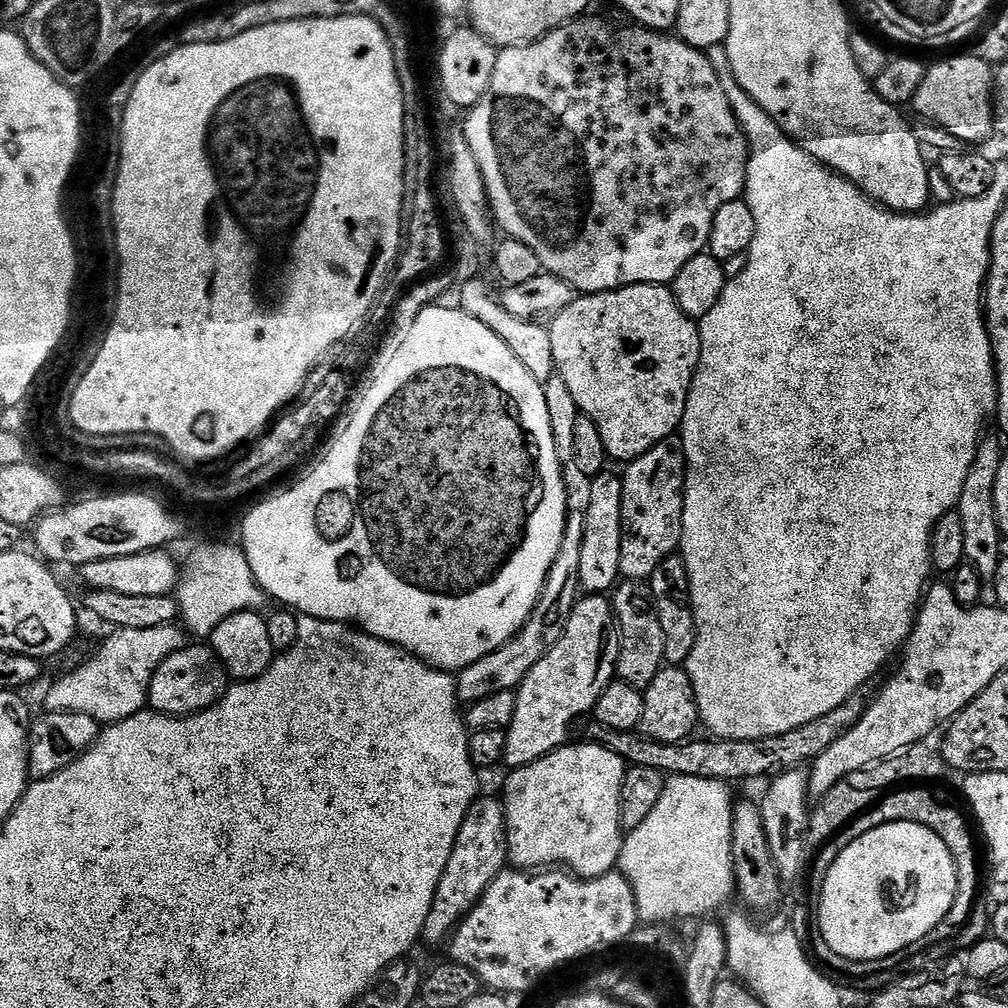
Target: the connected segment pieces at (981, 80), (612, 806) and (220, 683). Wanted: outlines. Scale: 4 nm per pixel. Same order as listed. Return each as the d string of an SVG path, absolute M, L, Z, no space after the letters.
M975 54L968 56L952 56L941 64L927 69L922 86L918 86L918 94L914 108L920 111L924 120L944 129L949 137L957 136L965 140L965 145L976 146L979 140L993 135L992 122L992 82L993 65L979 60Z
M572 742L557 748L549 756L538 758L538 762L530 762L530 766L513 768L507 774L502 803L508 823L508 858L517 869L548 870L553 866L563 866L585 880L593 880L619 865L626 835L620 826L620 799L626 775L623 758L600 742Z
M211 647L176 649L166 662L158 666L154 678L150 682L148 704L155 711L163 712L166 716L190 716L211 708L226 691L226 669Z

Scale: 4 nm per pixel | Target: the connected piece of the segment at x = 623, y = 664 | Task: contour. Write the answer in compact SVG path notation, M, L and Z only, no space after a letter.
M624 582L615 589L611 601L620 633L616 676L630 686L641 690L646 689L666 664L664 659L666 638L662 634L662 622L658 622L651 591L643 583Z

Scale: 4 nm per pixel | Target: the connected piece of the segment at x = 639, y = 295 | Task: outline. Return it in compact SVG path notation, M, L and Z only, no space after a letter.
M631 284L609 292L593 292L577 298L550 324L556 372L574 394L577 409L598 426L602 446L613 461L631 462L677 435L692 379L700 361L700 330L697 321L678 306L671 287L662 284Z

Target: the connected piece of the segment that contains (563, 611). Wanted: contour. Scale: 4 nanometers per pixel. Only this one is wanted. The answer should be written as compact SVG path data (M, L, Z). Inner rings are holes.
M580 514L569 515L564 531L564 541L554 558L544 583L540 600L534 606L532 617L524 625L515 638L508 641L496 652L486 654L486 658L478 658L470 666L466 666L455 677L456 698L461 705L471 706L477 700L486 698L495 692L511 692L520 687L524 676L545 654L562 638L566 630L566 622L574 610L580 587L580 567L582 566L582 534L584 533L584 517Z

